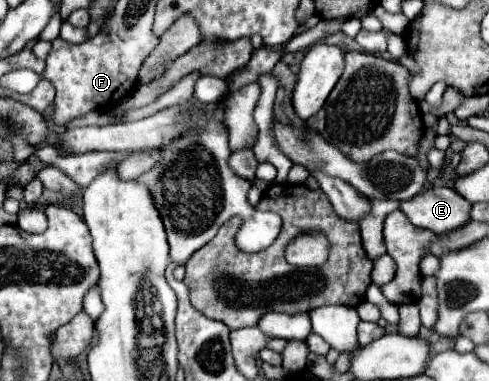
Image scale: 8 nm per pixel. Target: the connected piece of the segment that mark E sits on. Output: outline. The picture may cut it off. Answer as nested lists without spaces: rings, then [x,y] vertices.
[[[434,187],[418,193],[414,199],[402,201],[400,209],[414,225],[438,235],[464,227],[470,221],[468,201],[450,187]]]

